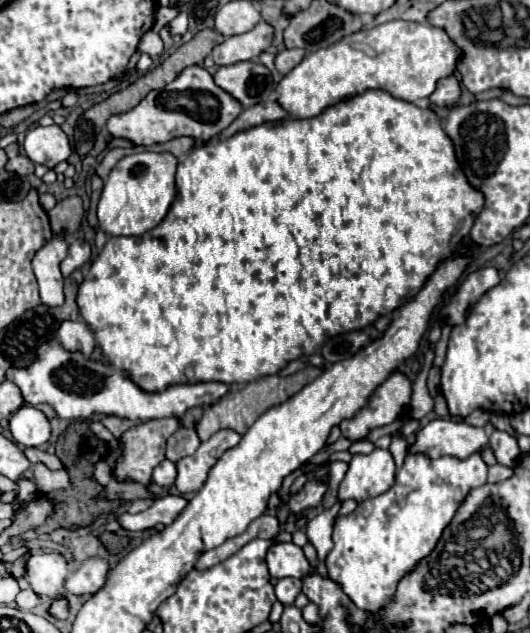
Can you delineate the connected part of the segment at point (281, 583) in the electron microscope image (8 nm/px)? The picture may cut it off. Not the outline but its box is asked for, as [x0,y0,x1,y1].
[275,577,301,605]

